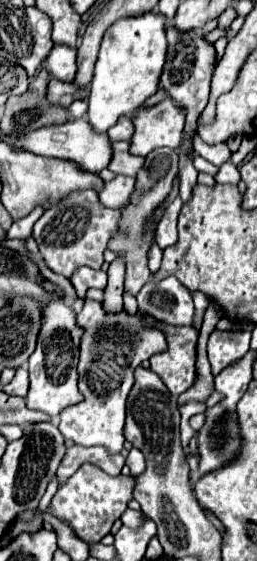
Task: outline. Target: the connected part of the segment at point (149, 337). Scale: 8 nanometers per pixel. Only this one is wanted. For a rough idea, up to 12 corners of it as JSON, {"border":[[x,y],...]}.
{"border":[[85,301],[79,391],[59,431],[121,453],[133,369],[165,351],[139,315]]}

